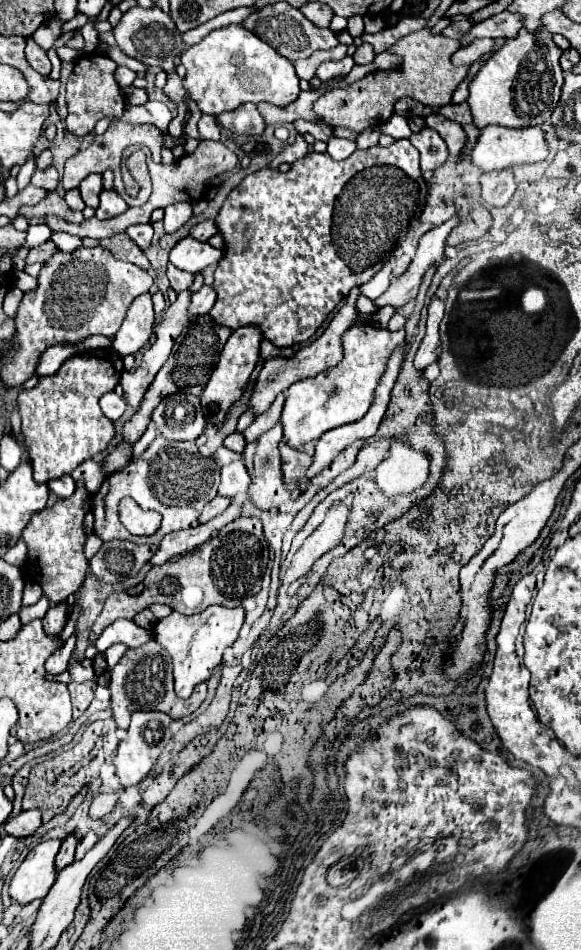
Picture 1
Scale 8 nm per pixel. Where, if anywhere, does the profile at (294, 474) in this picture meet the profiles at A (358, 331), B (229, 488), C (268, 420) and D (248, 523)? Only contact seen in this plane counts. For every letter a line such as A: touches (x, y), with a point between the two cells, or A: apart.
A: touches (290, 445)
B: apart
C: apart
D: apart

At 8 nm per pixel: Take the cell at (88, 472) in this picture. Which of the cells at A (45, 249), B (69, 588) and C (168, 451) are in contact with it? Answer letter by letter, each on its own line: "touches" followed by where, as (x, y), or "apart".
A: apart
B: touches (85, 486)
C: touches (99, 486)

